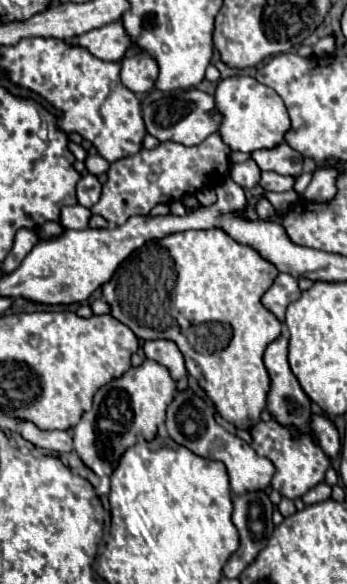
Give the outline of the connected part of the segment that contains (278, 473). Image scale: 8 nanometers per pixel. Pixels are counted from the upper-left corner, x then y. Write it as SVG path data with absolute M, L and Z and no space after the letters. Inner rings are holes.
M273 419L255 423L249 433L251 433L251 447L261 457L267 457L275 465L275 477L271 481L271 487L277 489L283 497L297 499L325 479L325 471L329 469L329 457L321 451L321 447L313 437L297 435L293 429L287 429Z

